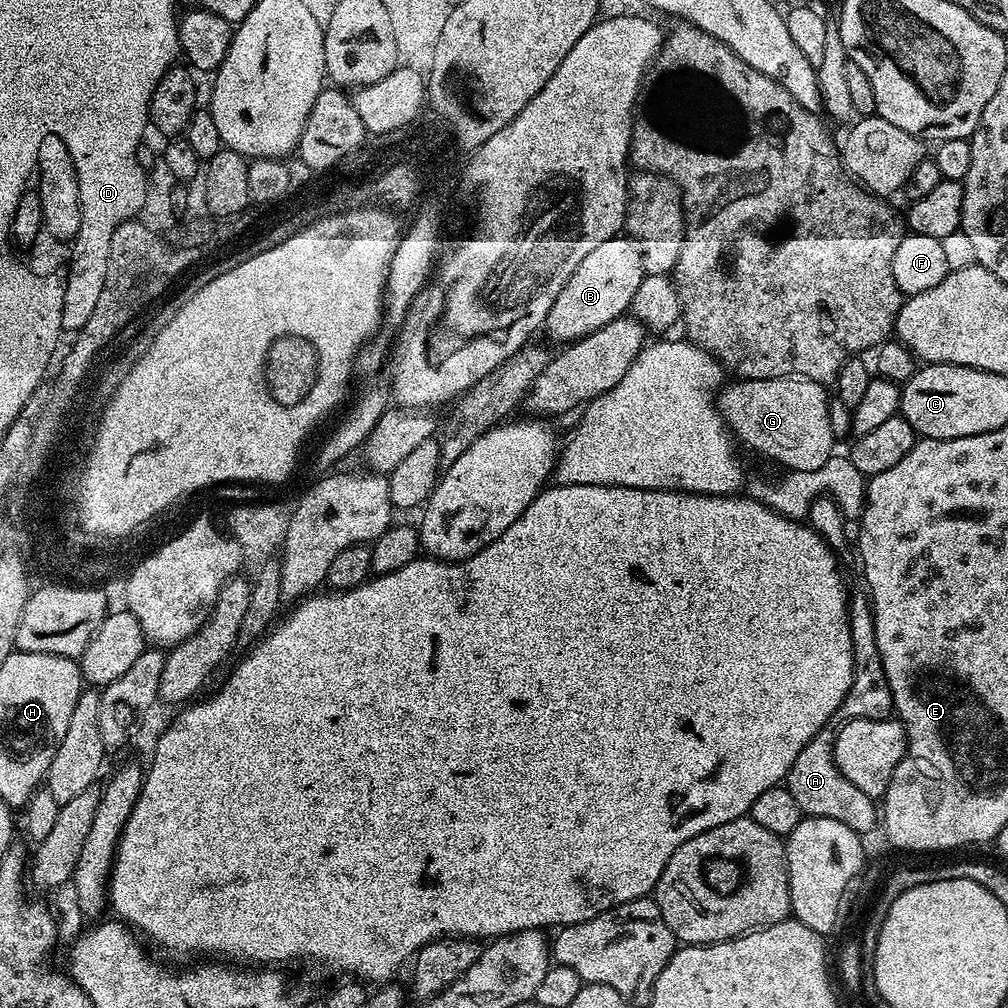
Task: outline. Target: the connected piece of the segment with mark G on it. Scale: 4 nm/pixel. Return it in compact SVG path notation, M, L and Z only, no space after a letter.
M790 375L769 380L740 378L735 382L719 393L718 407L720 416L741 445L749 444L754 451L777 460L781 469L789 472L818 470L834 454L828 409L830 395L821 381Z

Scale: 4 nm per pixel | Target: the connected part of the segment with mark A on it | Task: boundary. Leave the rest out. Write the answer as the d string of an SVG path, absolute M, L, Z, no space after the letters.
M832 726L818 730L818 734L814 734L802 750L798 750L798 758L794 758L794 766L790 766L786 777L786 787L790 794L794 794L794 802L798 802L804 816L834 818L834 822L842 822L842 826L850 826L850 830L861 834L872 832L875 828L877 831L877 801L862 794L862 790L858 790L850 778L843 776L834 762L836 734L837 729Z

